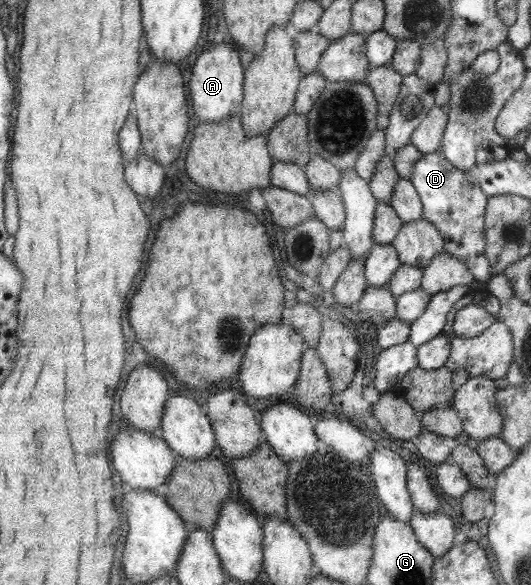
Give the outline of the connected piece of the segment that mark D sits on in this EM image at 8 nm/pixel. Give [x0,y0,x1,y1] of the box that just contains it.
[411,151,491,282]

